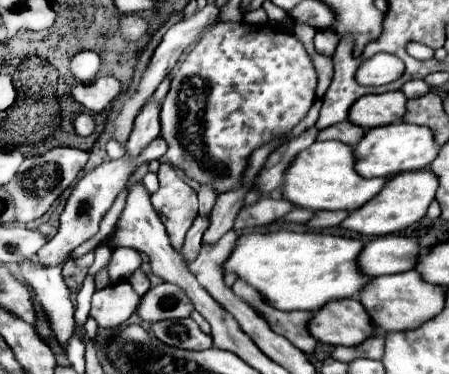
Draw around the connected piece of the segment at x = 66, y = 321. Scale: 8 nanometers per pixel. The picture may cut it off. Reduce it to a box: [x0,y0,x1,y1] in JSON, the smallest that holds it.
[23,261,75,349]

